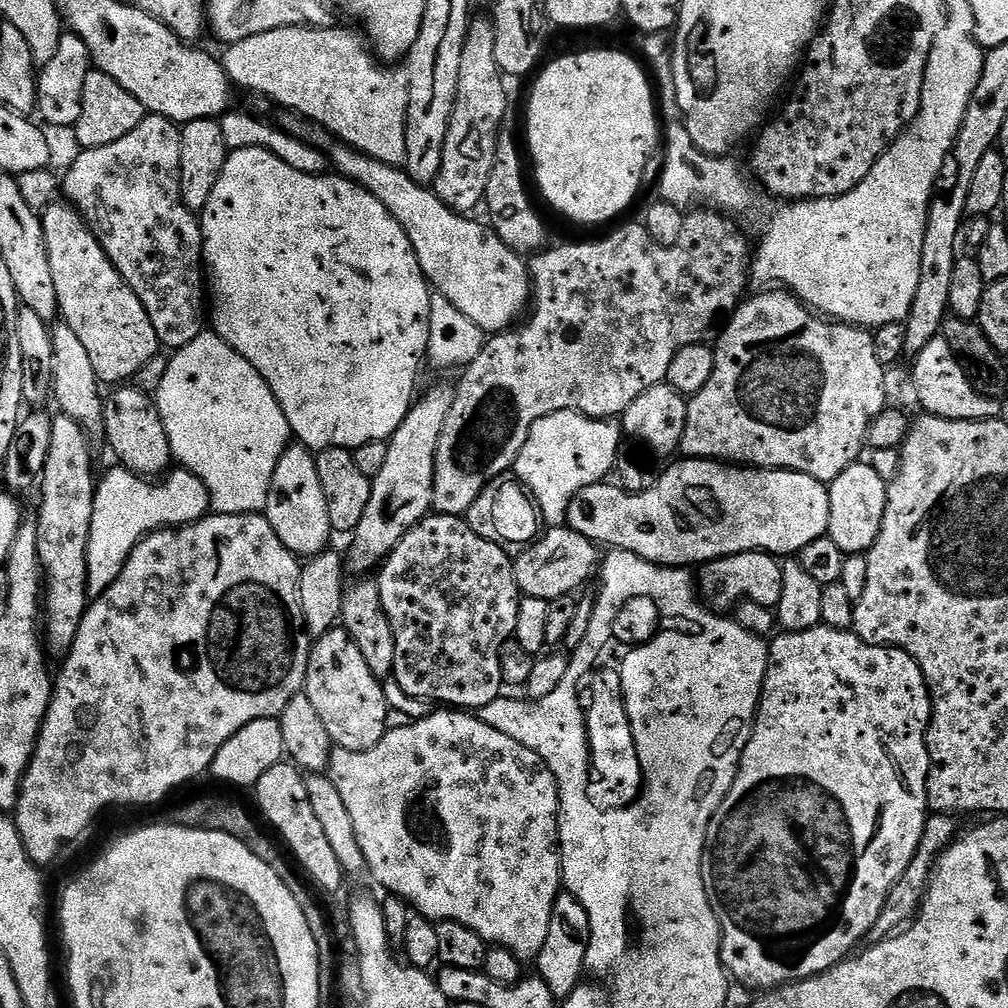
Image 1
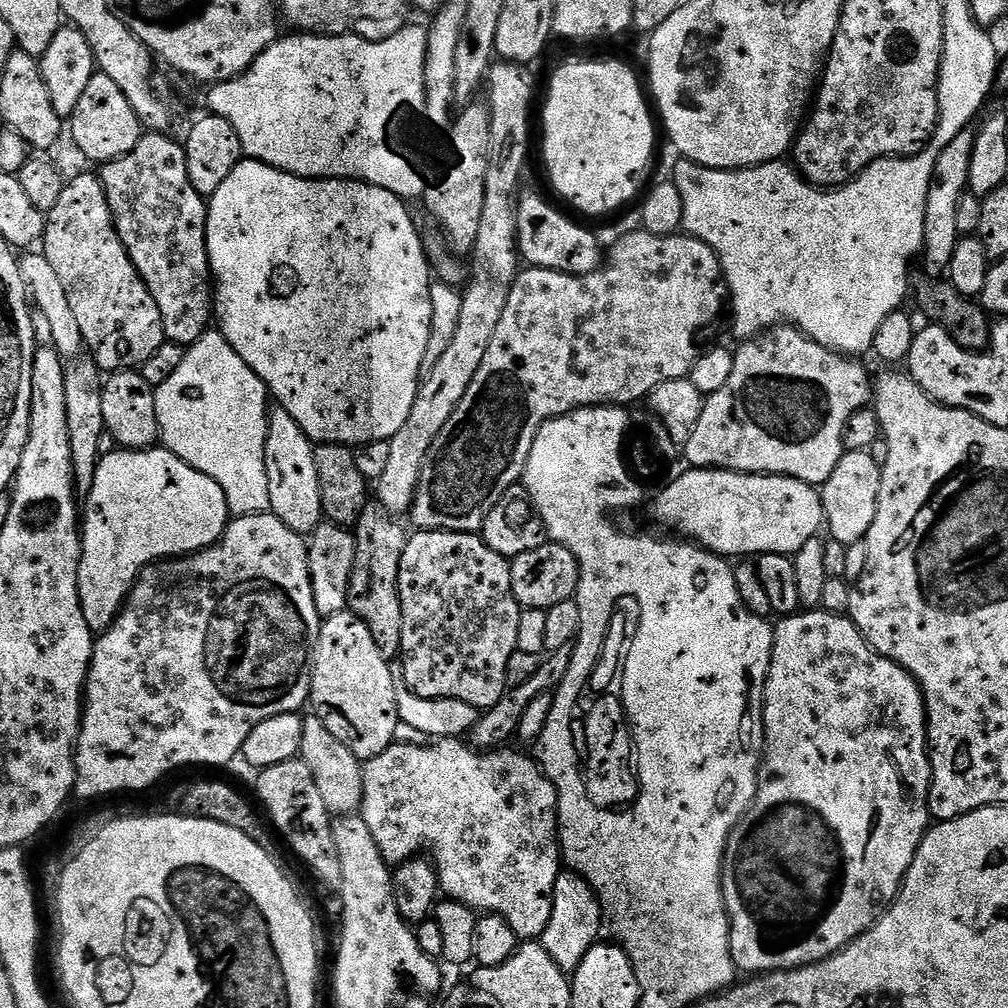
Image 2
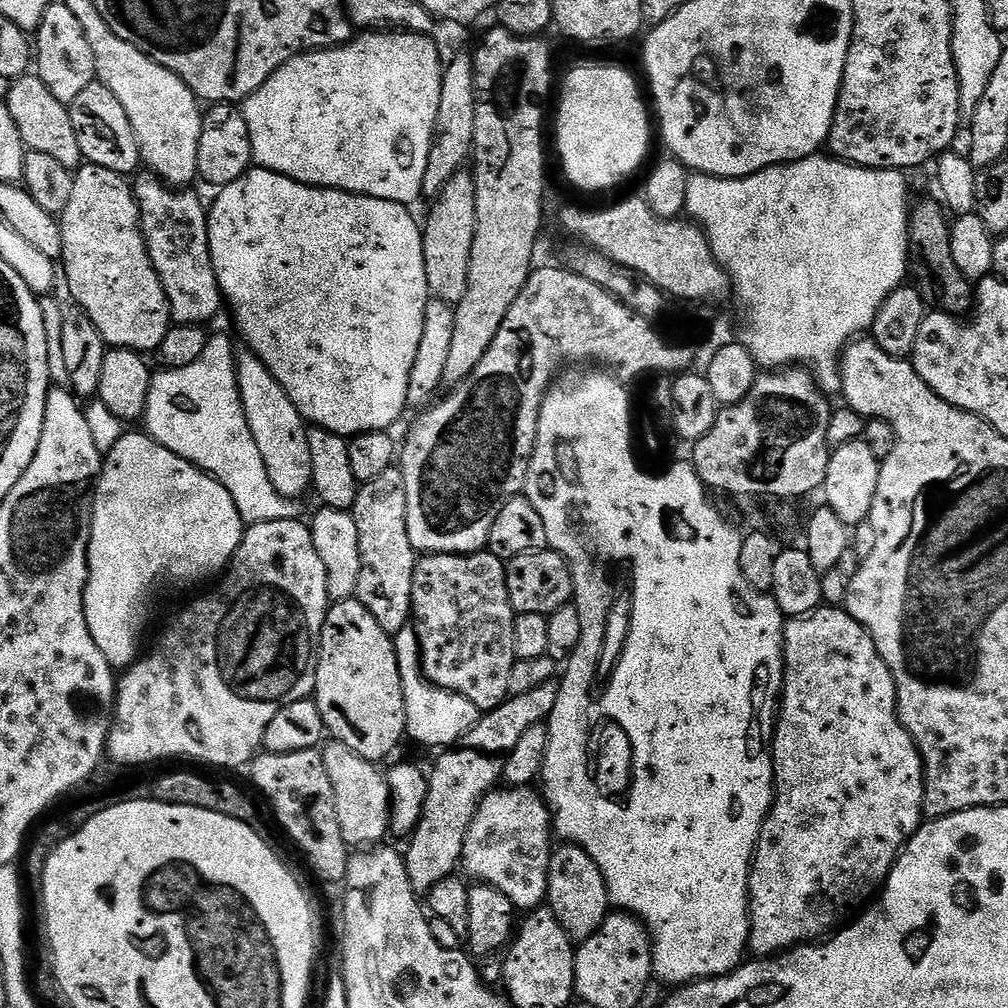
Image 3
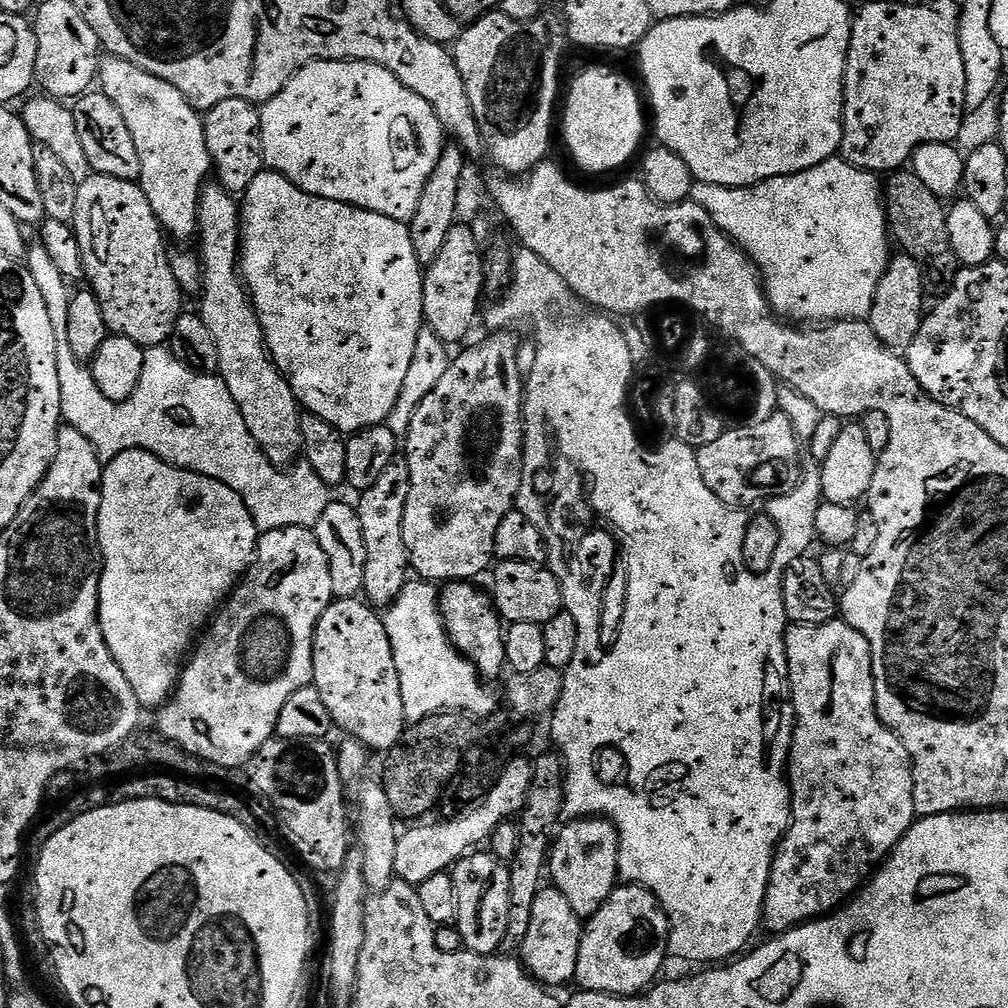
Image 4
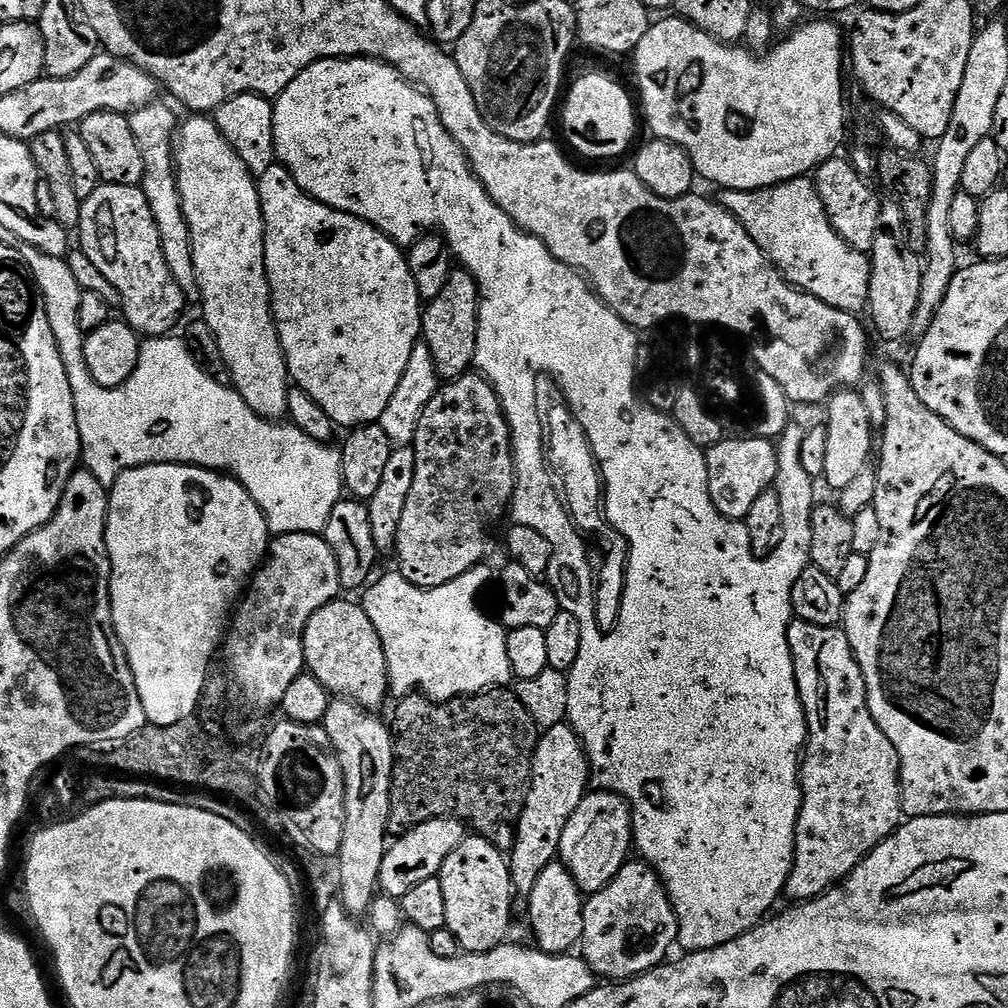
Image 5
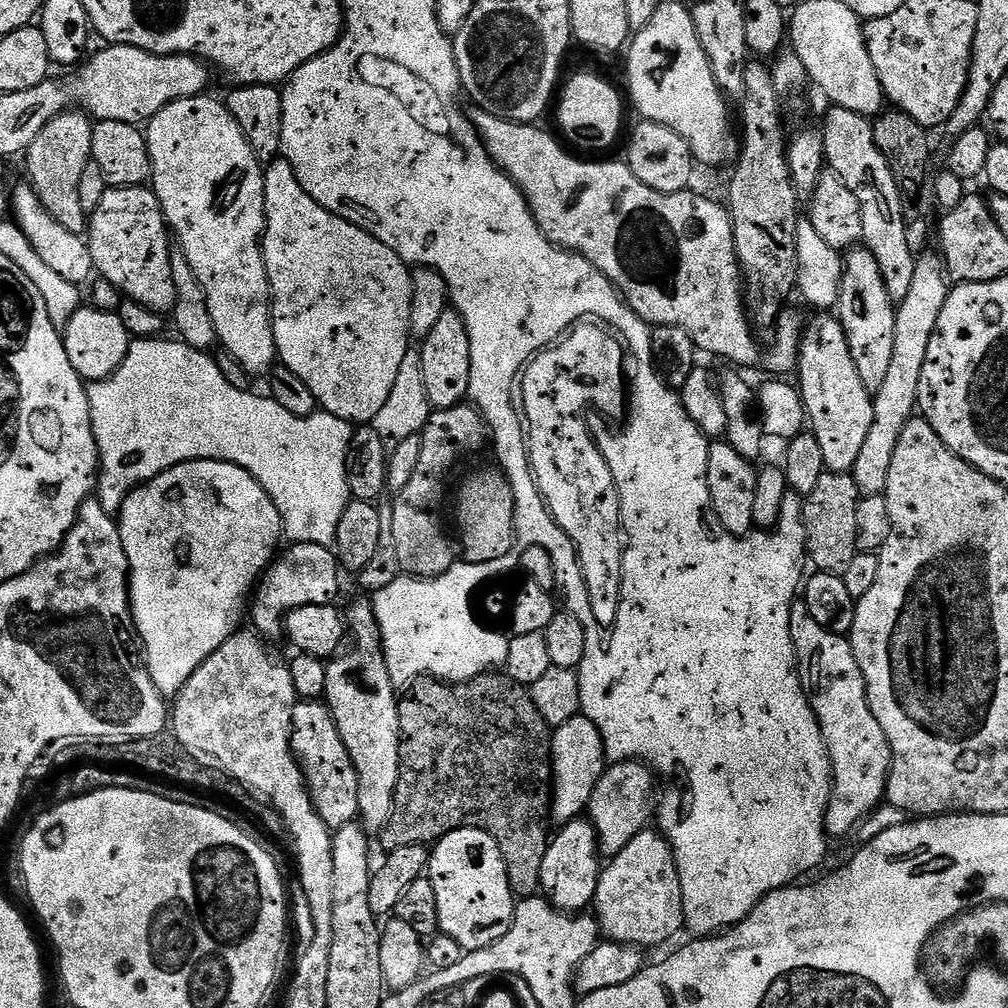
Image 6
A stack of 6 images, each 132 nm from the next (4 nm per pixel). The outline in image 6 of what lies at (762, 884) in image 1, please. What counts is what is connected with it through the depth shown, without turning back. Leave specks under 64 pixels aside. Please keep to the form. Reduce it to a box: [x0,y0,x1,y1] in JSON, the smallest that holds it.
[790,602,892,837]

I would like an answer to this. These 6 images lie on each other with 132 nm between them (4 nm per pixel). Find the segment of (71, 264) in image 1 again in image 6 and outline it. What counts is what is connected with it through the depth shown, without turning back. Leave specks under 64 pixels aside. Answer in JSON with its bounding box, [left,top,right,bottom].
[86,187,176,314]

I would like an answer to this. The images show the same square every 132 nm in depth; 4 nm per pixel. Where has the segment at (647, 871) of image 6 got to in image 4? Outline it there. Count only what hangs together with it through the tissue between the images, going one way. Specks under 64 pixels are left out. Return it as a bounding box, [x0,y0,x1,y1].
[575,883,668,996]

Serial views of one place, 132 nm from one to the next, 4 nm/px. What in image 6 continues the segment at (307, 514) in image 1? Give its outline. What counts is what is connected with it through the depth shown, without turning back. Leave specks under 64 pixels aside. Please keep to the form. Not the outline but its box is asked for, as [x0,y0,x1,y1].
[146,94,277,378]

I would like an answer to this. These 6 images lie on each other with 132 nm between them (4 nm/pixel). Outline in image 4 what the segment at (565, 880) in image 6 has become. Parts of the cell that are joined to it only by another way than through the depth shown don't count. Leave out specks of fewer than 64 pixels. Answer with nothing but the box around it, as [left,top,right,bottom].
[518,887,582,990]

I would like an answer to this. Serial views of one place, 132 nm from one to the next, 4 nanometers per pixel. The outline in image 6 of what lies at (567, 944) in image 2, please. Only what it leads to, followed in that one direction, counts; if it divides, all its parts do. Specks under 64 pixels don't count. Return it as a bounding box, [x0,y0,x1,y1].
[586,760,658,858]

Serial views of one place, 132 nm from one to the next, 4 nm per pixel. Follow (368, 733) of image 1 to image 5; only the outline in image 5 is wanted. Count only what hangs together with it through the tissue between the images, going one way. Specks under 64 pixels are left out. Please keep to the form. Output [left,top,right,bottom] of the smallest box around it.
[304,598,389,710]

